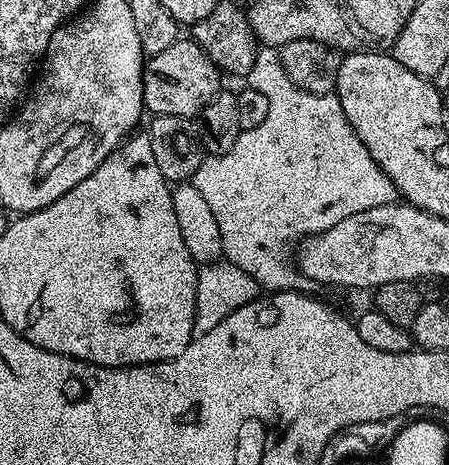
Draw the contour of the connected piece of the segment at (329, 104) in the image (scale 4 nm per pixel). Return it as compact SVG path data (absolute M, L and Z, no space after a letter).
M264 47L257 52L246 85L254 91L262 91L262 95L270 99L266 120L259 127L243 130L234 147L225 154L205 156L190 184L202 199L206 199L210 211L214 211L218 231L222 231L224 257L231 265L242 267L261 290L268 289L264 291L272 293L304 291L310 282L293 262L291 265L284 258L284 245L324 233L336 223L342 223L342 219L350 219L350 215L370 211L370 207L391 205L398 194L386 171L374 163L370 151L366 151L362 139L358 139L354 127L350 127L335 92L314 95L290 83L290 75L286 75L275 48Z

